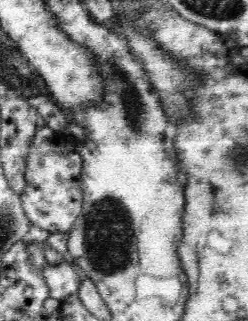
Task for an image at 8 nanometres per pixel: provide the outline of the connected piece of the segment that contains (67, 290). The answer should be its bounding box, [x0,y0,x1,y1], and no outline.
[42,261,84,301]

